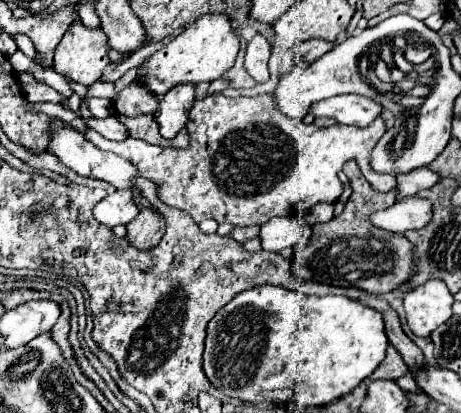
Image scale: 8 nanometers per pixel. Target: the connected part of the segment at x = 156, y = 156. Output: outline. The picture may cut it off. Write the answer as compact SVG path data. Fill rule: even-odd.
M213 94L195 102L189 112L187 130L191 144L185 150L161 148L135 138L111 142L95 130L85 130L83 136L97 148L133 162L141 176L153 180L161 202L185 210L197 224L213 218L219 224L261 226L275 216L289 216L295 210L307 212L319 202L337 204L341 196L337 174L347 160L357 160L359 170L375 192L397 188L393 176L383 176L369 168L371 150L387 130L385 120L375 120L367 128L345 124L317 128L281 114L271 94L253 98Z

